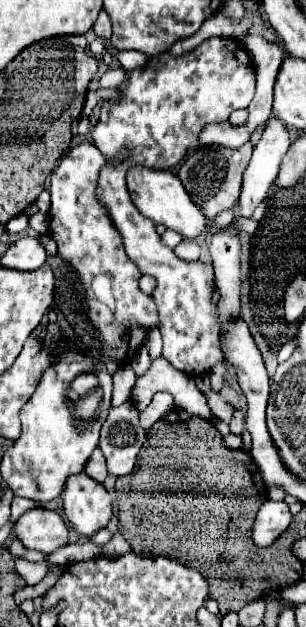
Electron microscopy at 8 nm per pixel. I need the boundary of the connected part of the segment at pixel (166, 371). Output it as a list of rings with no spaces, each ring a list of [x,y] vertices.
[[[162,356],[152,360],[150,370],[136,380],[132,388],[132,400],[136,408],[144,410],[150,404],[150,398],[154,396],[154,392],[160,392],[160,390],[166,390],[168,394],[172,394],[174,404],[184,408],[188,414],[200,416],[206,420],[212,416],[204,394],[196,388],[194,378],[172,368],[172,364],[168,364]]]

